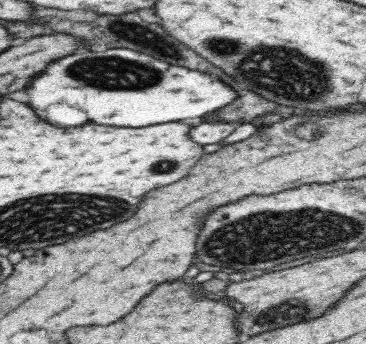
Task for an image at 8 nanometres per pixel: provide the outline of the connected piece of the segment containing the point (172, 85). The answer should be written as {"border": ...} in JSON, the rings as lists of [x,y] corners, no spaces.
{"border":[[[109,48],[103,52],[79,50],[67,58],[55,60],[43,74],[35,76],[25,92],[35,114],[59,128],[83,126],[87,122],[143,128],[187,118],[205,118],[233,103],[238,95],[220,78],[161,62],[130,48]]]}

